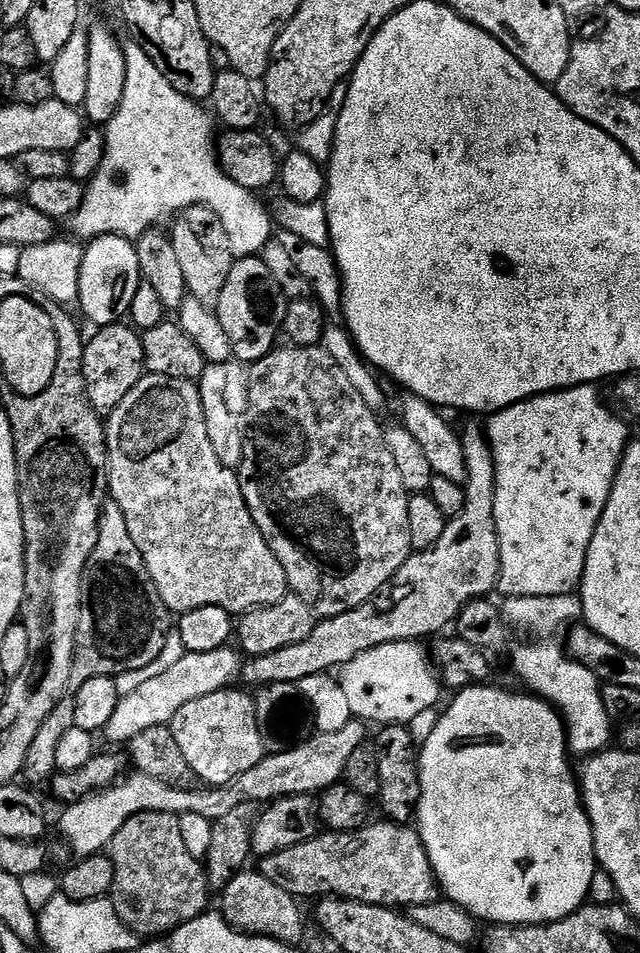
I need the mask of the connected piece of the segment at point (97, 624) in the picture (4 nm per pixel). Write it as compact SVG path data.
M110 498L105 499L100 510L98 542L90 554L88 565L84 567L80 585L82 602L76 631L76 653L72 659L73 673L86 680L99 676L115 678L130 670L142 670L142 666L150 666L150 662L154 662L154 658L162 654L162 646L166 646L166 638L170 631L170 613L158 598L158 594L150 587L148 571L142 562L142 556L138 554L138 548L130 538L130 530L126 530L125 515Z

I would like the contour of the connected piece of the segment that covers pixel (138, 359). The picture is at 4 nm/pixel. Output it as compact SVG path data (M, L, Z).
M127 323L103 325L84 346L84 357L82 358L82 374L88 394L88 403L97 414L107 414L116 409L118 402L138 386L138 382L146 375L144 366L144 342L141 333L137 329L129 326Z

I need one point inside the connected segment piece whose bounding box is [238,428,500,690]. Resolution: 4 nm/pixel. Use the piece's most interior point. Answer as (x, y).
(432, 587)

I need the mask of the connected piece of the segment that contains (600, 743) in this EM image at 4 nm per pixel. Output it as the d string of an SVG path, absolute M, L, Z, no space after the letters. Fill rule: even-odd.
M558 594L550 598L510 596L503 603L499 609L507 627L512 630L517 628L536 639L533 644L518 649L512 656L512 664L516 667L521 682L525 684L523 687L559 711L568 737L569 753L581 752L581 757L587 758L605 751L611 745L608 743L611 740L613 743L614 740L614 721L606 714L606 706L602 706L601 681L590 670L586 670L586 666L572 659L563 647L555 648L548 641L555 632L563 633L569 625L583 617L579 595Z

